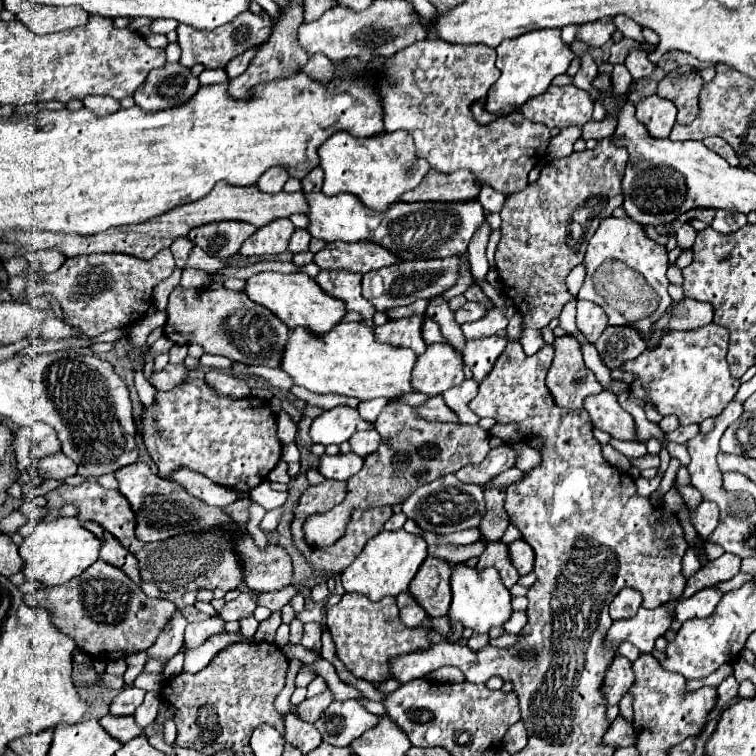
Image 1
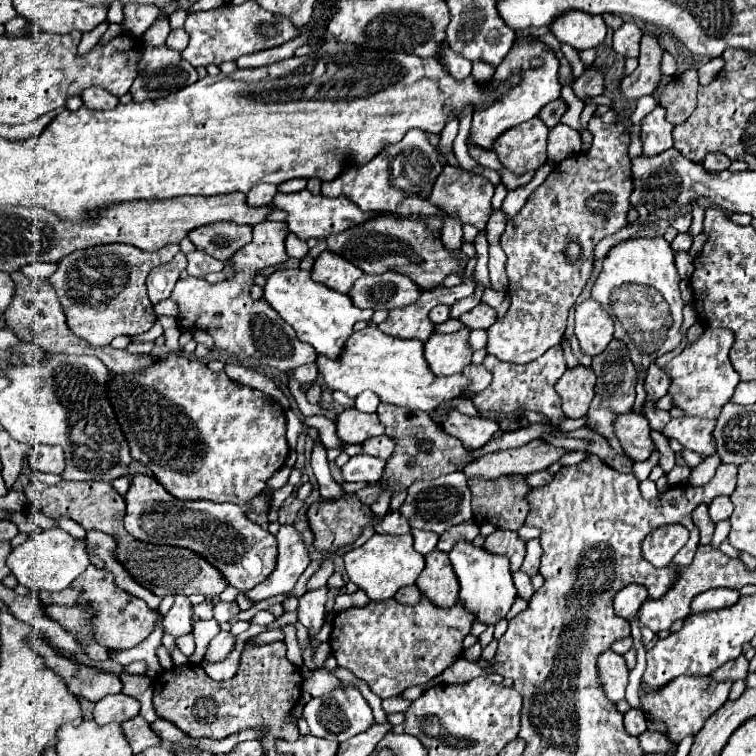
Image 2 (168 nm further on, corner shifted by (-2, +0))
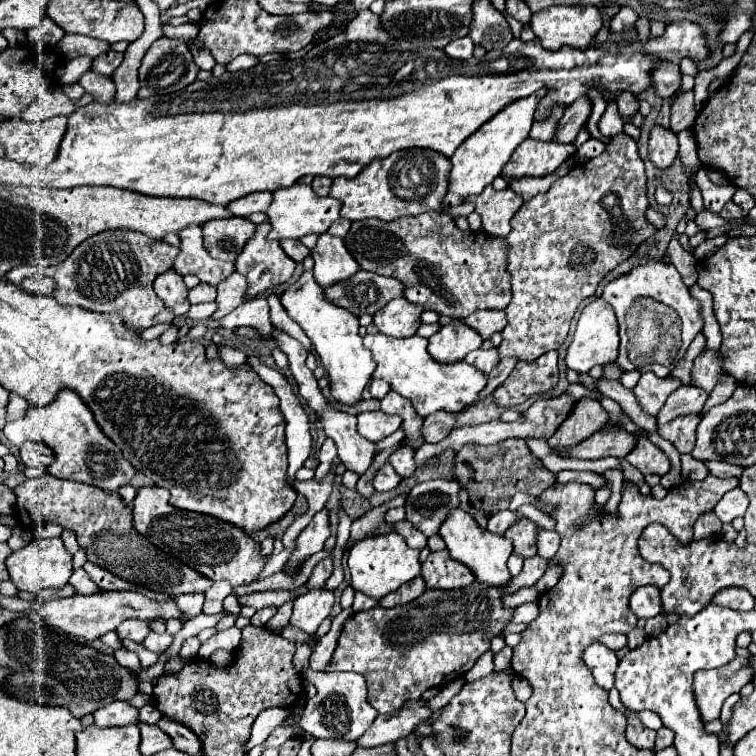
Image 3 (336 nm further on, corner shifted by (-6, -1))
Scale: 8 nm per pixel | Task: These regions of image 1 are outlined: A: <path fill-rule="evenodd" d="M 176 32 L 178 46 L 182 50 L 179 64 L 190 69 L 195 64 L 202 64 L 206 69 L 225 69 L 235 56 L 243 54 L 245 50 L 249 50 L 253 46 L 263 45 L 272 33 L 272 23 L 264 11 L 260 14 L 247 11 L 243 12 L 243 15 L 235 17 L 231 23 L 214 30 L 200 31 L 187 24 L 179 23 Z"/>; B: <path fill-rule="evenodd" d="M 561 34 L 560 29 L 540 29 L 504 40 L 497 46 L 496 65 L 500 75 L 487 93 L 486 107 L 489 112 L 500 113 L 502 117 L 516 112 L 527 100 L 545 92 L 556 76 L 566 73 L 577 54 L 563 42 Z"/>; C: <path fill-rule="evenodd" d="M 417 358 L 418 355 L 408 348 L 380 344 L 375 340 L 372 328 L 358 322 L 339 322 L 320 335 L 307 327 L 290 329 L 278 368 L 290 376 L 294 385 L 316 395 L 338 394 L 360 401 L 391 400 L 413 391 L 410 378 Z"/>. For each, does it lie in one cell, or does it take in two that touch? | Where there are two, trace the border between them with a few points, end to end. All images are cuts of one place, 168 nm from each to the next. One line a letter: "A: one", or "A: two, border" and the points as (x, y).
A: one
B: one
C: one

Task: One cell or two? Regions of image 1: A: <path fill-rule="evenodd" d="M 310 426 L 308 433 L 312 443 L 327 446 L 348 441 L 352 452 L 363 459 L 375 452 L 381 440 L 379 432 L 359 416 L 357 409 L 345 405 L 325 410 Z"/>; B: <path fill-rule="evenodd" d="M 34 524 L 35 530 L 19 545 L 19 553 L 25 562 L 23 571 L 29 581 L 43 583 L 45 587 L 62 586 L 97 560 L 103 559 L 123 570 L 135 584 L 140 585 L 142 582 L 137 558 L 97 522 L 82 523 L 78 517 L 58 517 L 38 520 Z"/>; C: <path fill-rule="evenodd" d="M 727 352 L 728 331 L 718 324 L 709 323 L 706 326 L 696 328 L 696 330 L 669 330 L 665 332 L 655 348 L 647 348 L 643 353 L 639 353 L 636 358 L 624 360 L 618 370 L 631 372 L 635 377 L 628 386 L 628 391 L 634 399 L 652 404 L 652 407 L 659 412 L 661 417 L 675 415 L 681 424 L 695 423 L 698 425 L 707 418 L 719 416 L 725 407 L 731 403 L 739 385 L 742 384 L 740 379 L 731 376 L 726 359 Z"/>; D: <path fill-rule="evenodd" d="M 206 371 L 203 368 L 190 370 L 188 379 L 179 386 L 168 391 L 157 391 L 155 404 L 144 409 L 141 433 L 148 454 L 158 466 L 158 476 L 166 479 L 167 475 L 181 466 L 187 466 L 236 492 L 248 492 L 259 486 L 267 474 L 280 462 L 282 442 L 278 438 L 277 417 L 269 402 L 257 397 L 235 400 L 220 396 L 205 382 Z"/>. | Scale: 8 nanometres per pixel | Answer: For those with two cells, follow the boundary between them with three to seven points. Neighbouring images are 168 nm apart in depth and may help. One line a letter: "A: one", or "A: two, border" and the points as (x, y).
A: two, border (372, 428), (358, 430), (348, 440)
B: two, border (83, 523), (100, 541), (100, 558)
C: one
D: one

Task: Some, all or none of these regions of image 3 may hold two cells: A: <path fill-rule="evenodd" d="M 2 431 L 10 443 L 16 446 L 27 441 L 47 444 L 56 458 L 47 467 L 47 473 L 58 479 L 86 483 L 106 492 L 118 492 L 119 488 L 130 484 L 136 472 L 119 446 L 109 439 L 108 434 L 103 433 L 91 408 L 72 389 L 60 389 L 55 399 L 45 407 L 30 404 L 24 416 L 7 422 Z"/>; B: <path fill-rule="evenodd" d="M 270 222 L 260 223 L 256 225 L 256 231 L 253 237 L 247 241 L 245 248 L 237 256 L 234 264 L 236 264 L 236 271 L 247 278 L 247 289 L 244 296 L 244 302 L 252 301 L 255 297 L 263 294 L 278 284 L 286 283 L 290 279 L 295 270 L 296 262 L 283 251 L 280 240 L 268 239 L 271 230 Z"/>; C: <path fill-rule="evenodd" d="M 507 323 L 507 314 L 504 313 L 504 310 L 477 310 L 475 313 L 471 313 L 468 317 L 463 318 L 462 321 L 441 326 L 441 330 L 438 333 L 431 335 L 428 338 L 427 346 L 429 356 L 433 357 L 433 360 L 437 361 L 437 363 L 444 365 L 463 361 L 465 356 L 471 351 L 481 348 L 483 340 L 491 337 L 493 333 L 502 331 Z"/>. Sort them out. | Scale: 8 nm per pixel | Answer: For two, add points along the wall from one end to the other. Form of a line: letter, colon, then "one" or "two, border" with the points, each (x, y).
A: one
B: one
C: two, border (461, 322), (470, 326), (484, 339)

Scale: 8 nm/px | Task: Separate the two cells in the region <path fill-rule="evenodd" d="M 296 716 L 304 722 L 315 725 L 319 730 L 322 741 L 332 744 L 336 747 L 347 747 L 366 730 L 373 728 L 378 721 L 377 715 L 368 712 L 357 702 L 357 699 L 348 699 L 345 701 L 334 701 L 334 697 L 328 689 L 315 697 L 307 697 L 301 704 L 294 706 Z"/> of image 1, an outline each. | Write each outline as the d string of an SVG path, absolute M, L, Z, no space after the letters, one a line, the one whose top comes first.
M327 689L322 694L318 694L315 697L307 697L301 704L294 706L296 716L300 720L304 720L304 722L315 725L316 720L319 720L331 702L334 702L334 697L331 691Z
M357 699L334 701L329 704L315 728L319 730L322 741L336 747L347 747L366 730L373 728L377 715L368 712Z

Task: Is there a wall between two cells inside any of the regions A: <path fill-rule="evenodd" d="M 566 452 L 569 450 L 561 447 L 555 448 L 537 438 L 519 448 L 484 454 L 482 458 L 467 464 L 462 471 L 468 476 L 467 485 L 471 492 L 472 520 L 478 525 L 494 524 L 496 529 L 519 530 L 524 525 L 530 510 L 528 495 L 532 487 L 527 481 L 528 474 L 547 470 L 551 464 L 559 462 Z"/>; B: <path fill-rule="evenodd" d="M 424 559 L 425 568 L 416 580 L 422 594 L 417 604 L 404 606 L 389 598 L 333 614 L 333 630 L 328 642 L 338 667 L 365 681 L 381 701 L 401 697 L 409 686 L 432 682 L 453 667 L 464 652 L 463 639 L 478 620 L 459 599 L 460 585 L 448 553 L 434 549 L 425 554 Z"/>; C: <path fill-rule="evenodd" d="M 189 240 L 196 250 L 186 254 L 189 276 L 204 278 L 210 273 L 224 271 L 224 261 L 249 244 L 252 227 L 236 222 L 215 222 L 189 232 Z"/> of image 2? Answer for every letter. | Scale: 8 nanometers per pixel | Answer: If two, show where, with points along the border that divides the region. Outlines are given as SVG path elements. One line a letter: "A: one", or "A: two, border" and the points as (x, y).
A: two, border (526, 476), (523, 473), (508, 473), (494, 478), (478, 475), (470, 475), (468, 477)
B: two, border (422, 597), (425, 596), (440, 606), (449, 606), (458, 599)
C: two, border (196, 249), (201, 249), (223, 261)

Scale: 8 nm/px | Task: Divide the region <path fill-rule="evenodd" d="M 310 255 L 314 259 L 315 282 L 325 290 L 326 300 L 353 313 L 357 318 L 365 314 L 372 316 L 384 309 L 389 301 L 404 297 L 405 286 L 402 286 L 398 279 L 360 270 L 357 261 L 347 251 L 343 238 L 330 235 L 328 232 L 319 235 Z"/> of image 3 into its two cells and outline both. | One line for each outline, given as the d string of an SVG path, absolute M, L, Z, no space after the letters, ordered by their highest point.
M328 232L319 235L310 255L314 259L315 282L324 290L350 279L354 273L360 271L359 264L347 251L343 238L330 235Z
M360 270L350 279L325 289L325 297L359 318L365 314L372 316L389 301L404 297L404 289L398 279Z

